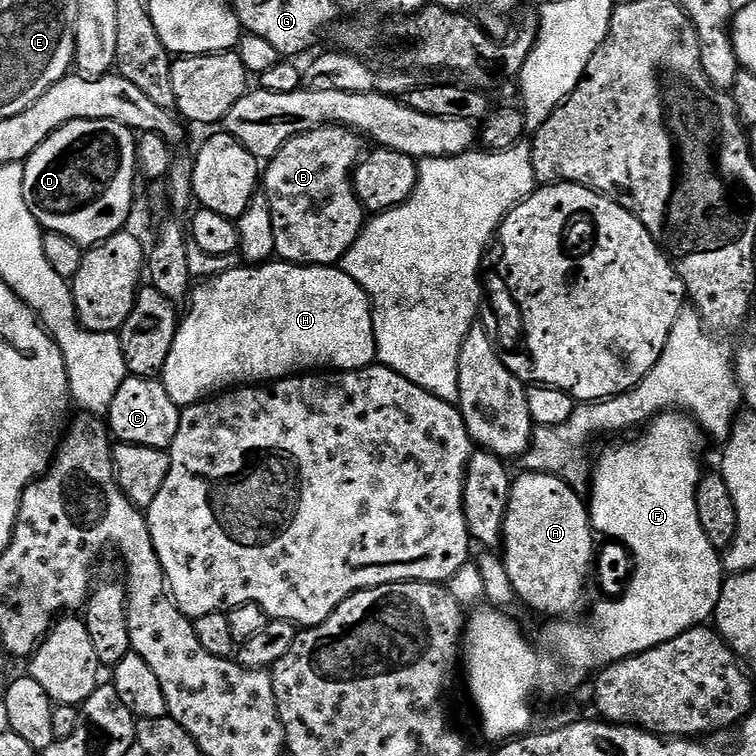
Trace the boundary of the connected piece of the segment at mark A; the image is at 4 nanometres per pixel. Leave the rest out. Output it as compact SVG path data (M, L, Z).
M531 470L532 472L524 472L519 477L513 479L512 489L510 490L510 502L506 510L506 522L504 523L504 539L502 541L502 559L506 566L506 574L510 574L510 586L514 586L517 597L521 601L525 600L530 607L546 612L552 616L550 618L568 618L571 612L576 612L580 608L580 603L584 600L584 587L590 584L590 569L594 564L594 529L592 527L592 518L590 515L589 505L586 503L585 497L576 489L552 472L541 472L539 470Z

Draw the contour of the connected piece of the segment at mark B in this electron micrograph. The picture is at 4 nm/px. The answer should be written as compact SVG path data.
M323 124L321 128L315 128L290 138L290 142L286 142L286 146L282 146L282 150L278 150L278 154L267 161L262 172L262 192L263 195L268 197L270 218L274 218L274 246L276 247L276 256L281 261L305 266L336 266L343 261L345 254L350 250L350 246L354 246L354 242L360 237L360 231L364 229L366 223L366 213L359 198L356 197L356 191L352 185L352 174L366 152L363 143L365 144L365 141L351 128L342 128L338 124Z

